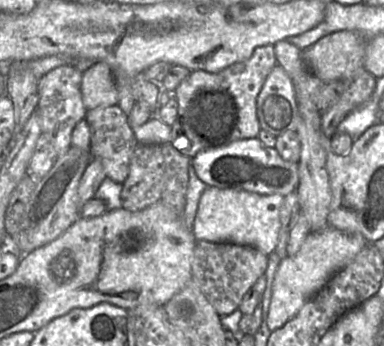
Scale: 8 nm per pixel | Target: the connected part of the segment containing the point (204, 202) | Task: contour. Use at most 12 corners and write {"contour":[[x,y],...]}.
{"contour":[[208,187],[196,240],[278,242],[284,196]]}

